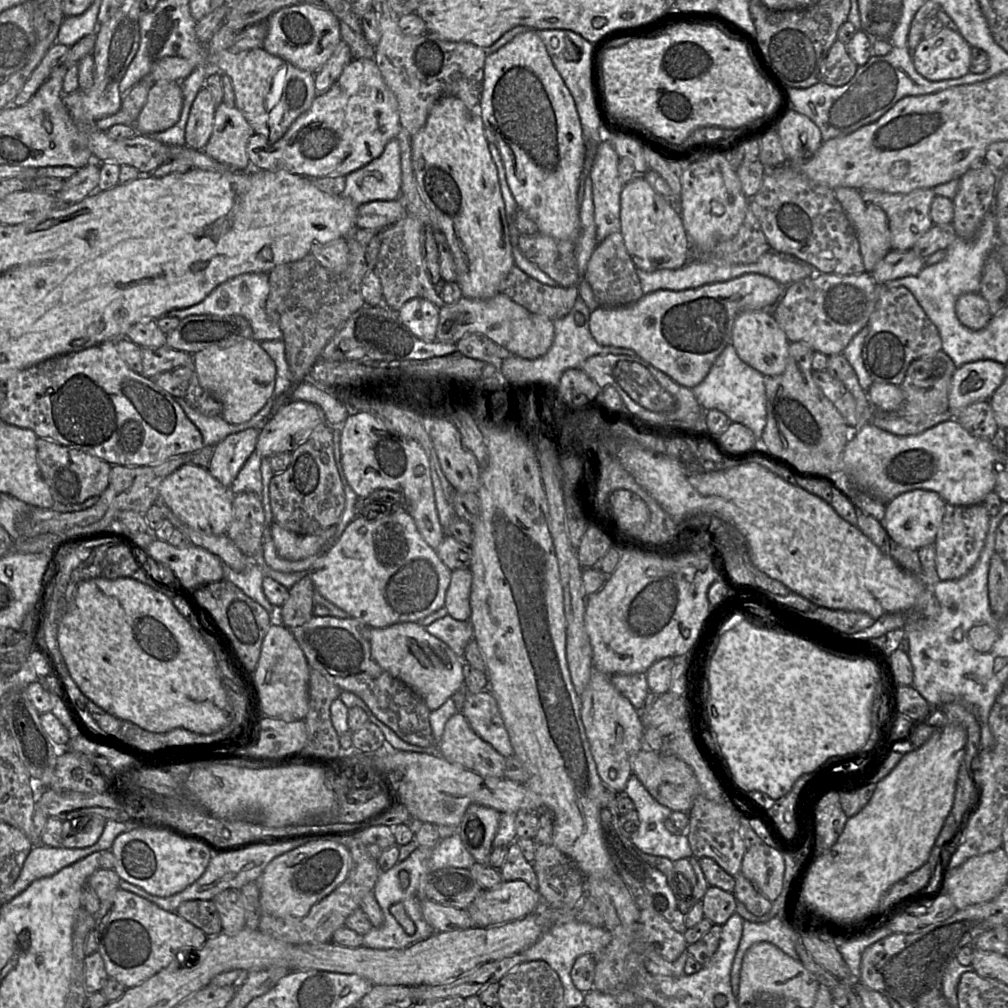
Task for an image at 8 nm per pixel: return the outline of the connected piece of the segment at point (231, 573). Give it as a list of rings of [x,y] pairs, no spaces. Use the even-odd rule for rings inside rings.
[[[255,562],[247,565],[243,571],[235,571],[226,564],[223,564],[223,569],[223,579],[233,583],[248,597],[259,603],[269,613],[271,625],[283,625],[281,622],[281,607],[274,606],[267,600],[262,588],[264,575]]]

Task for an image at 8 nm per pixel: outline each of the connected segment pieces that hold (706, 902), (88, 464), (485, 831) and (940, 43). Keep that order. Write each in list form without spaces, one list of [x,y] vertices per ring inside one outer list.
[[[709,886],[702,898],[704,917],[713,925],[723,925],[735,913],[737,899],[731,892]]]
[[[38,438],[37,451],[40,473],[56,503],[63,505],[83,503],[91,497],[100,496],[109,485],[112,465],[96,456],[45,438]]]
[[[471,804],[466,809],[458,834],[476,863],[489,865],[500,818],[501,813],[490,807]]]
[[[943,27],[930,38],[922,39],[912,52],[916,71],[930,81],[958,79],[970,72],[972,47],[958,31]]]

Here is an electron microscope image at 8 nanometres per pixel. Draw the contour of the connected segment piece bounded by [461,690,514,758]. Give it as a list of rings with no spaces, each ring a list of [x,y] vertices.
[[[491,692],[467,693],[461,713],[473,731],[505,758],[514,756],[498,704]]]

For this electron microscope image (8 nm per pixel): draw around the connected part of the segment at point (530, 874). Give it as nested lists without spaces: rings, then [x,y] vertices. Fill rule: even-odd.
[[[516,842],[508,846],[506,860],[499,869],[503,882],[524,881],[538,891],[538,879],[532,864],[524,858]]]

